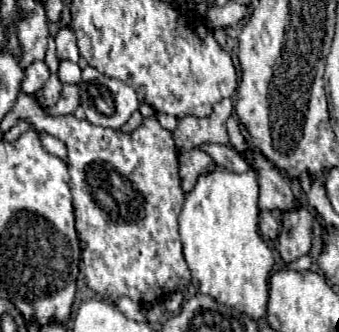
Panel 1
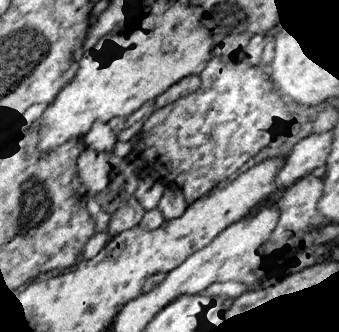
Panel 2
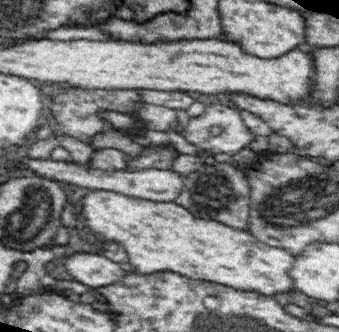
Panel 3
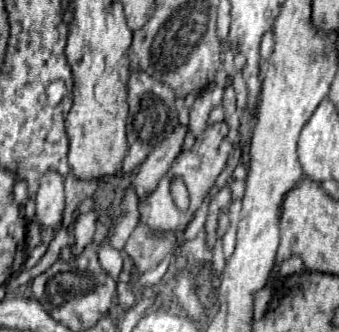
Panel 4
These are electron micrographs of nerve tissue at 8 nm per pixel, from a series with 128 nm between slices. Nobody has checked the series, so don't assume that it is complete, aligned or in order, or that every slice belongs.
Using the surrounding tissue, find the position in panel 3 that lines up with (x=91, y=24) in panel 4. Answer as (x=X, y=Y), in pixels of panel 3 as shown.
(x=288, y=289)

